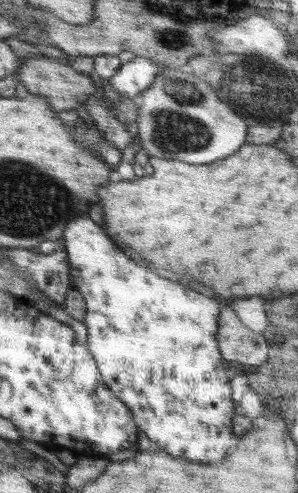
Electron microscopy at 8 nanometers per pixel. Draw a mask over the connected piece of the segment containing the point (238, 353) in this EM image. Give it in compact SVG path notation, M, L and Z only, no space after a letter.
M228 305L222 306L220 310L220 318L218 318L218 347L223 358L235 365L237 362L244 366L260 366L267 361L267 351L270 347L270 342L264 338L262 333L250 331L240 319L236 316L236 311Z

